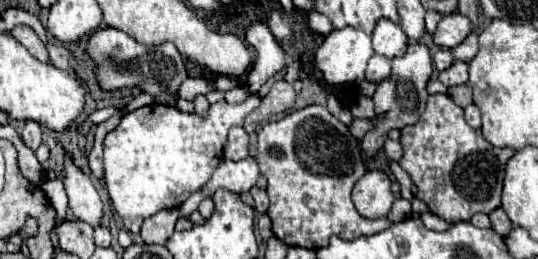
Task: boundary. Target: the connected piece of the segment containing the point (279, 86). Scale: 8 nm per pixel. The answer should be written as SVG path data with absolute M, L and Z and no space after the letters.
M275 81L271 91L267 93L267 97L261 99L261 105L257 109L253 109L245 117L247 133L253 133L257 125L265 123L273 115L289 111L293 105L295 105L295 89L293 89L293 85L287 83L287 81Z

